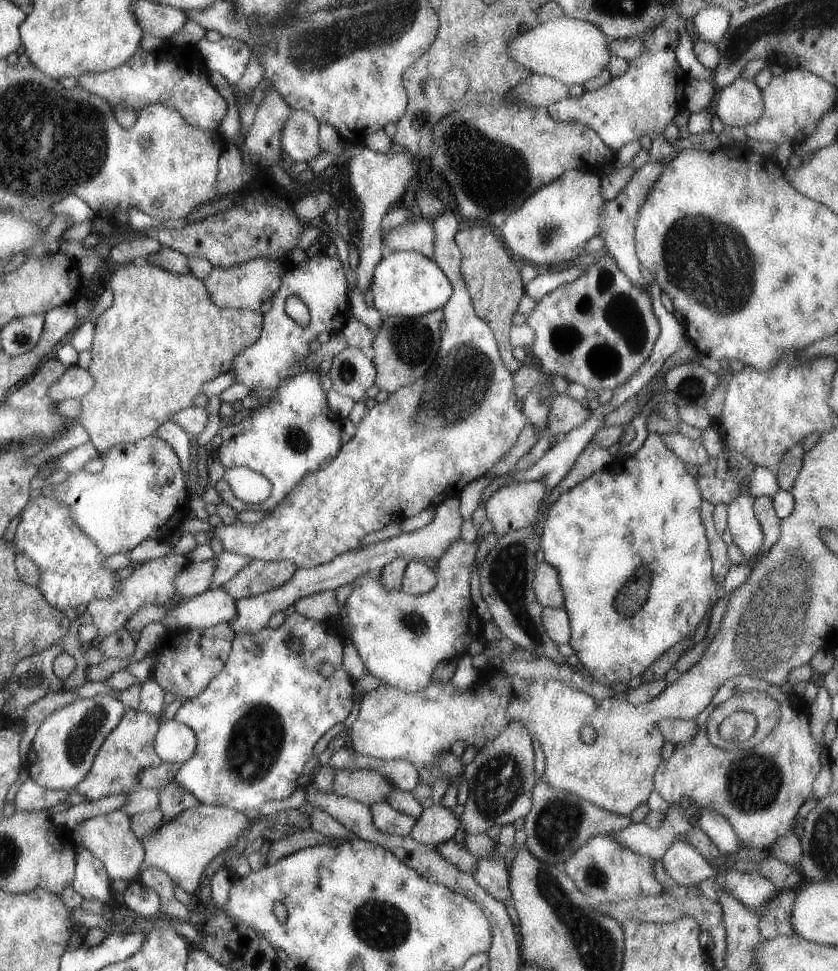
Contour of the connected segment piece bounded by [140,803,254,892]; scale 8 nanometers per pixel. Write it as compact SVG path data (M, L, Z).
M203 805L185 810L178 818L164 822L158 831L140 841L146 852L146 863L164 869L186 892L194 892L206 866L232 845L241 845L249 835L254 815L233 808Z

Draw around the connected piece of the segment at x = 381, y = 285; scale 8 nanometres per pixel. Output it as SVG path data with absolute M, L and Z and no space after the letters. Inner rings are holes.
M392 251L376 265L369 289L377 311L414 318L441 309L448 302L453 286L434 259L414 251Z

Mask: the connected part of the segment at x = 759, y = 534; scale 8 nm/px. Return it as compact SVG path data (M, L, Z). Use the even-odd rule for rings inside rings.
M742 490L727 506L727 528L743 552L744 562L756 557L763 548L763 530L753 511L755 498Z

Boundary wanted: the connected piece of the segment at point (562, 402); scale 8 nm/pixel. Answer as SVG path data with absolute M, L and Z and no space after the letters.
M554 393L547 416L546 434L560 437L578 428L589 417L587 409L585 402L578 402L566 393Z

